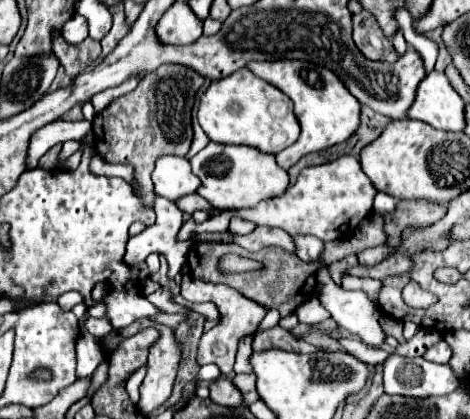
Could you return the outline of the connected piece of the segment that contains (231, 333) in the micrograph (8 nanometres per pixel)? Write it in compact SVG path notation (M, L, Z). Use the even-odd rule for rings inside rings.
M182 276L180 288L182 288L180 290L182 298L186 298L188 302L196 302L196 304L198 302L212 302L212 304L216 304L216 308L220 312L220 322L212 330L204 332L204 336L200 338L196 362L198 362L198 366L216 364L220 368L222 376L228 376L234 368L234 358L236 358L240 336L254 334L258 330L262 318L266 316L266 308L256 304L254 300L238 294L234 288L230 288L226 284L210 284L210 282L202 282L198 278L192 278L192 276Z

